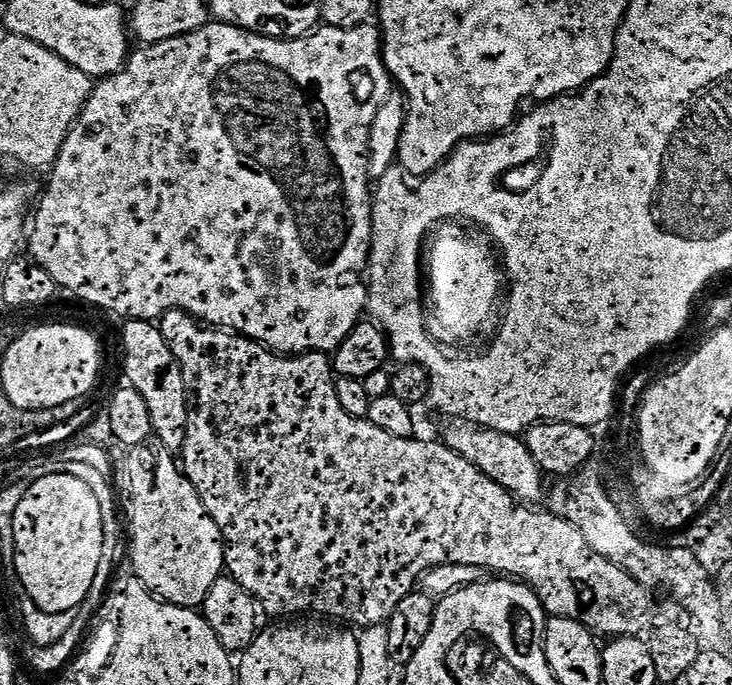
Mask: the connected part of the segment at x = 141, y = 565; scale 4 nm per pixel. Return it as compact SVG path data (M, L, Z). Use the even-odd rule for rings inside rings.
M147 447L131 449L126 462L142 462L150 486L162 488L164 478L164 516L160 516L160 490L148 490L140 494L127 494L128 528L130 539L130 559L132 568L141 585L159 599L177 604L180 608L199 609L208 591L222 578L225 571L226 543L223 534L203 506L196 489L187 479L177 457L167 450L147 452Z

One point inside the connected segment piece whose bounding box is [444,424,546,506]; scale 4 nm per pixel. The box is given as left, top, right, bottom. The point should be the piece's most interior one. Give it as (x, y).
(505, 459)

